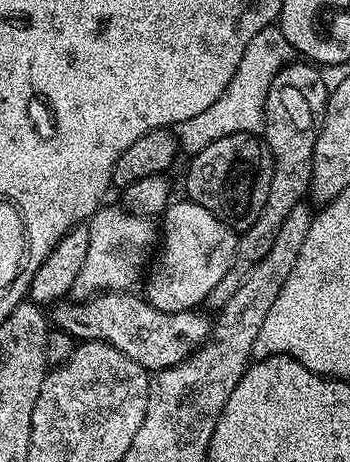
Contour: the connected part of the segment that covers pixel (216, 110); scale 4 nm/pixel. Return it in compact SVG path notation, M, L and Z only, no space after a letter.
M269 26L254 34L254 38L250 38L250 46L246 46L246 54L242 54L242 62L238 62L238 70L234 70L234 78L230 78L230 86L226 86L221 96L208 109L202 110L202 114L194 114L194 118L186 118L186 122L179 124L181 149L185 153L195 154L206 150L210 142L218 142L218 138L226 138L230 134L263 133L266 94L270 94L270 82L274 82L276 75L293 60L294 50L279 27Z

